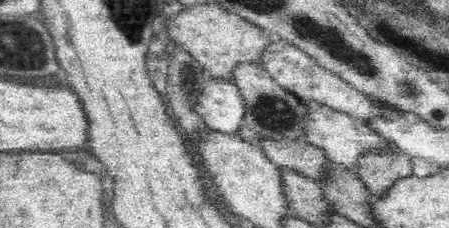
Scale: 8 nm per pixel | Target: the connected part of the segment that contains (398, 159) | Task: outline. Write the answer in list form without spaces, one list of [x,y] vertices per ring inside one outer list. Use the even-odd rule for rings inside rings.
[[[386,143],[377,150],[369,148],[359,154],[353,170],[365,191],[371,196],[380,196],[397,178],[412,174],[412,163],[410,156],[399,147]]]

